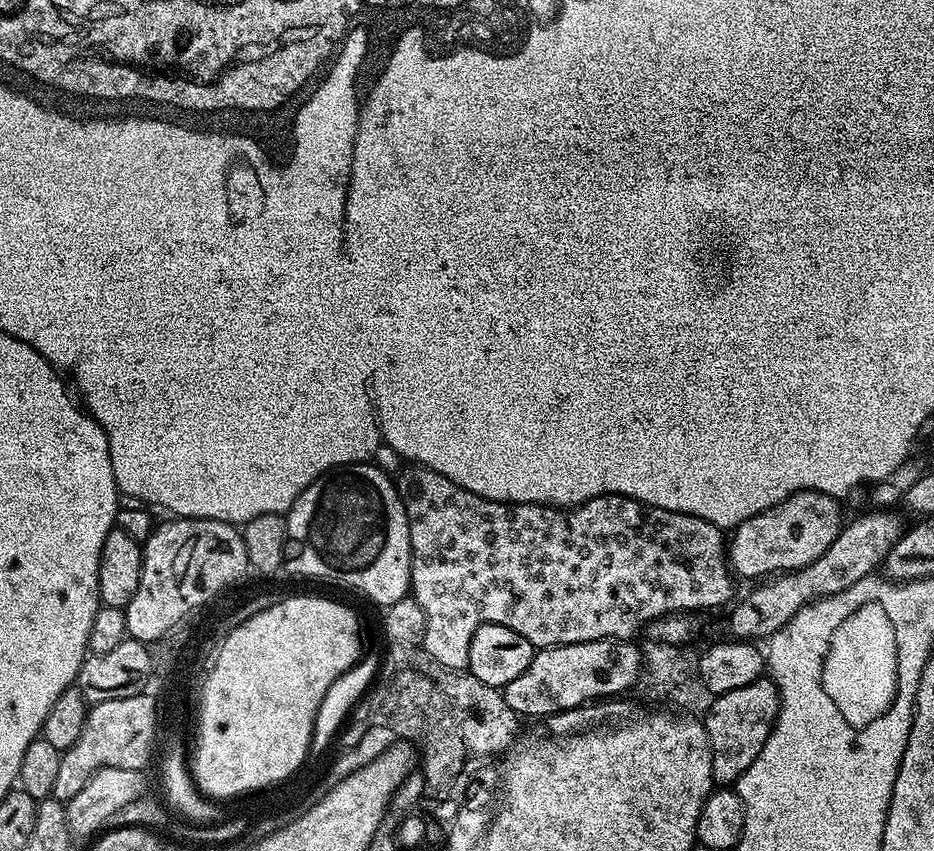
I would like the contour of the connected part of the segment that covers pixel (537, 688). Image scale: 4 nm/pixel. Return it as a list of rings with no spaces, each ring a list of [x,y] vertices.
[[[595,640],[581,644],[559,644],[557,648],[542,648],[533,655],[530,666],[514,678],[502,689],[506,706],[516,713],[517,717],[541,716],[550,717],[558,712],[568,711],[589,705],[593,702],[603,701],[605,698],[616,698],[628,687],[639,681],[642,673],[642,658],[640,652],[632,642],[613,642],[610,640]]]

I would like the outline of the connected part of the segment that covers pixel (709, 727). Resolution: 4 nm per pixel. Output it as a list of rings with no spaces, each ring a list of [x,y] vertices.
[[[761,678],[742,686],[739,690],[730,690],[715,697],[715,700],[703,713],[702,723],[708,735],[708,745],[712,751],[712,782],[716,786],[732,786],[746,770],[750,762],[762,754],[766,738],[770,738],[780,712],[780,692],[771,679]]]

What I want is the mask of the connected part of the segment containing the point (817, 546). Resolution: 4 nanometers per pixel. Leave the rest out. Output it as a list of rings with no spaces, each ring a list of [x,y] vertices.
[[[795,492],[770,510],[742,522],[731,533],[726,544],[731,571],[737,577],[745,576],[752,580],[755,576],[767,577],[769,574],[794,572],[797,568],[810,566],[822,558],[840,537],[840,530],[846,523],[846,517],[840,513],[840,504],[837,497],[821,492]]]

